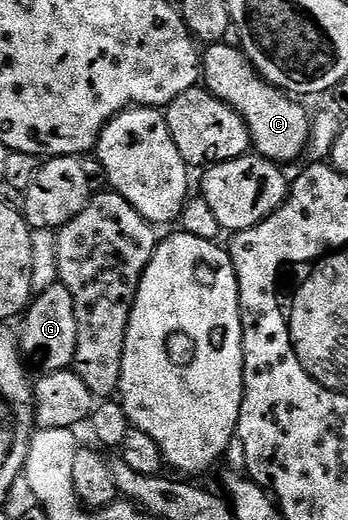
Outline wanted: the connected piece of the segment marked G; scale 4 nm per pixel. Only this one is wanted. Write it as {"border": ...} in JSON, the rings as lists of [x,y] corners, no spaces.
{"border":[[[61,283],[34,295],[30,305],[20,317],[21,329],[16,329],[17,347],[26,365],[38,368],[38,373],[63,372],[72,369],[77,345],[75,302]]]}

